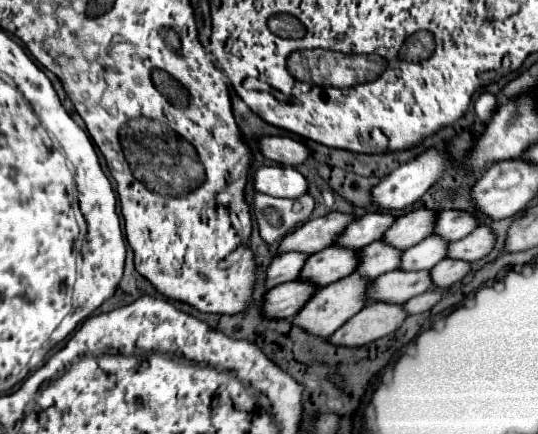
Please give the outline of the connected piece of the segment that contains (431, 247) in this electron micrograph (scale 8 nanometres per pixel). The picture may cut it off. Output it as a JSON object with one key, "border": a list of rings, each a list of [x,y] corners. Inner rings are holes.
{"border":[[[435,235],[423,239],[423,243],[417,243],[415,247],[409,247],[401,253],[401,271],[423,271],[435,267],[441,259],[447,257],[447,243],[443,239],[435,239]]]}

